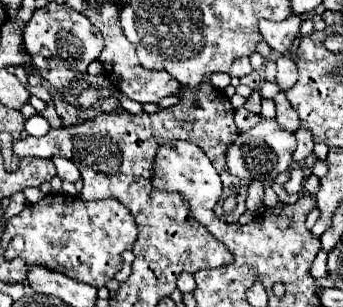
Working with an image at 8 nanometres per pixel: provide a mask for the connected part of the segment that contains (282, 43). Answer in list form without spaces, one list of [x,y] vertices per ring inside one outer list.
[[[261,19],[259,23],[259,31],[263,35],[263,39],[269,43],[269,47],[277,53],[287,53],[295,33],[299,31],[301,21],[281,21],[281,23],[273,23],[273,21],[265,21]]]

